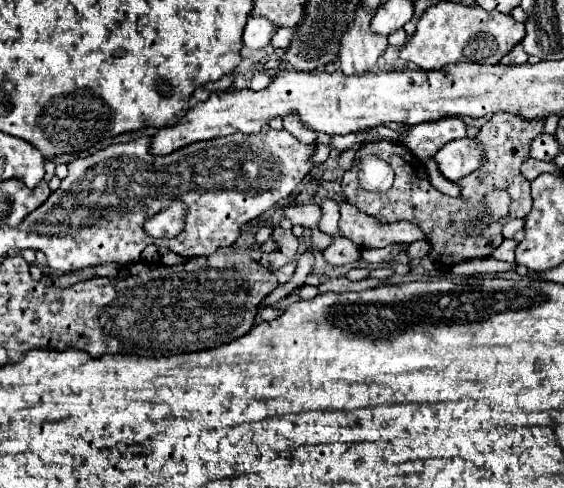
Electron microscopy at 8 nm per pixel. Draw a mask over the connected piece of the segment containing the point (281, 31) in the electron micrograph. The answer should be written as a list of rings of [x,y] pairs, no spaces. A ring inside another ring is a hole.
[[[278,28],[276,36],[272,38],[272,48],[288,48],[292,42],[294,42],[294,36],[296,32],[294,30],[288,30],[288,28]]]

